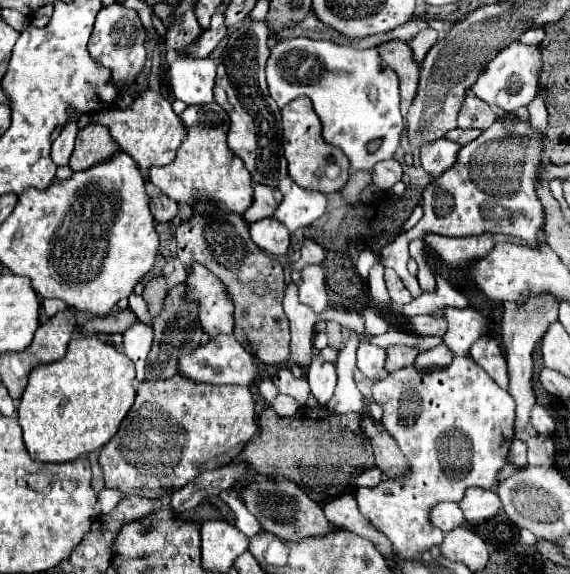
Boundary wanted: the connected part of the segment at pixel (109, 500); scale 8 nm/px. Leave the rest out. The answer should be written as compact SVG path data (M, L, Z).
M108 488L100 490L100 494L98 494L98 512L108 514L118 504L118 500L122 500L124 496L128 496L128 494L114 492L114 490L108 490Z

